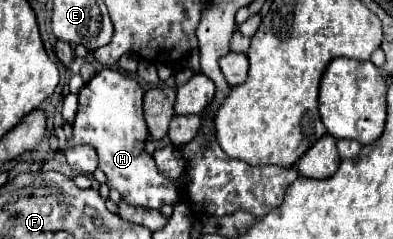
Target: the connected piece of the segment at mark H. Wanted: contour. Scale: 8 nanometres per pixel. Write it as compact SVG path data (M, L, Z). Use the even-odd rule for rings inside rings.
M112 69L98 71L78 93L78 111L76 111L76 119L72 123L72 131L74 131L72 145L90 145L90 147L96 149L98 159L100 159L98 167L106 173L108 187L120 191L122 199L128 205L146 207L146 209L160 209L162 205L176 205L180 201L180 197L176 193L174 181L160 175L152 155L148 155L144 151L144 141L146 141L146 135L148 135L148 127L146 127L146 121L144 121L142 97L144 97L144 91L134 79L128 79L126 75L122 75L118 71L112 71Z

